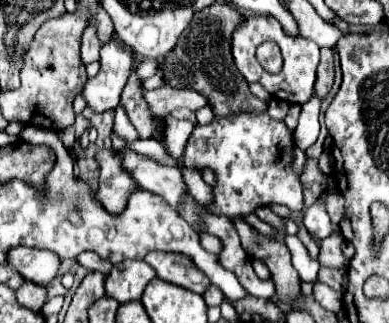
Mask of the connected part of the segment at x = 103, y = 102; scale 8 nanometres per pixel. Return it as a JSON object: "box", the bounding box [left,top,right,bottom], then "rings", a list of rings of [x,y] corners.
{"box":[81,41,131,113],"rings":[[[109,41],[101,47],[101,71],[87,79],[81,93],[93,113],[115,109],[127,83],[131,61],[131,53],[119,41]]]}

